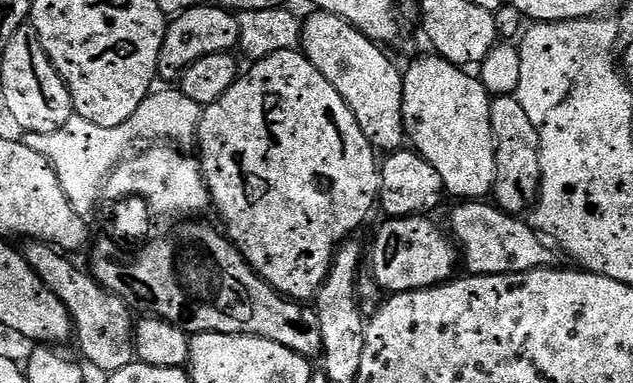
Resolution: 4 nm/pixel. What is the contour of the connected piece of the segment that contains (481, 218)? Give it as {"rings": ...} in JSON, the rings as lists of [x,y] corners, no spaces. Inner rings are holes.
{"rings":[[[465,200],[457,204],[449,218],[449,226],[451,237],[463,255],[464,269],[466,266],[470,275],[518,274],[558,265],[558,251],[528,221],[507,214],[500,206],[488,201]]]}

